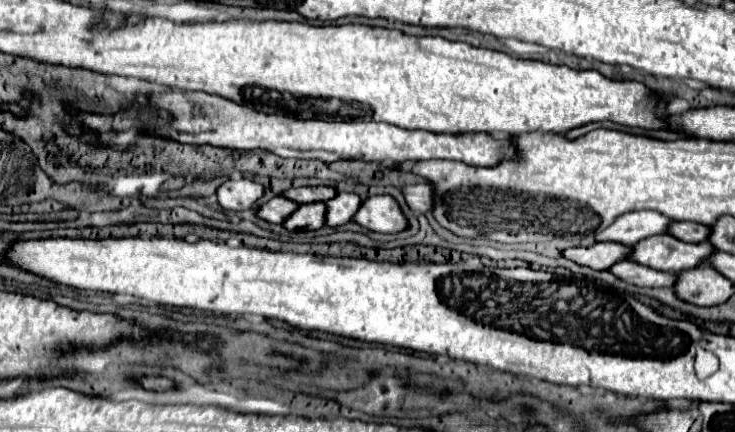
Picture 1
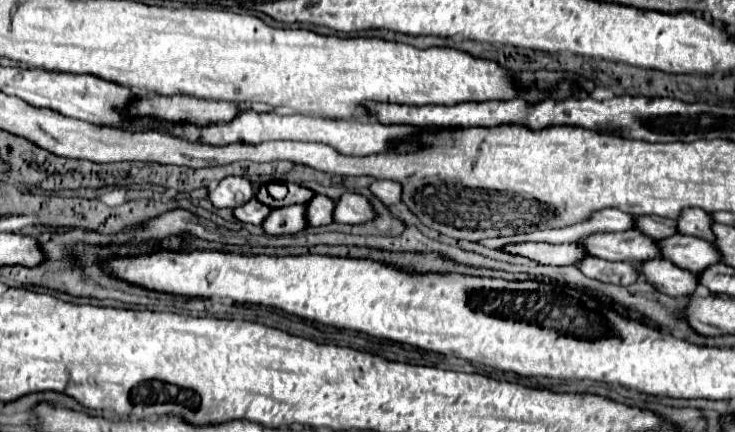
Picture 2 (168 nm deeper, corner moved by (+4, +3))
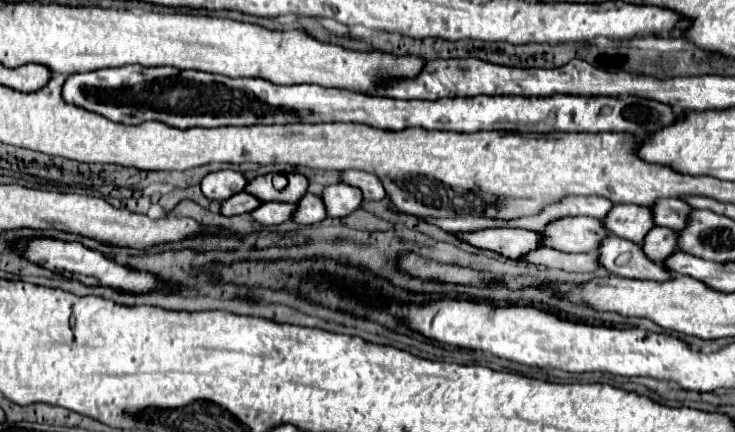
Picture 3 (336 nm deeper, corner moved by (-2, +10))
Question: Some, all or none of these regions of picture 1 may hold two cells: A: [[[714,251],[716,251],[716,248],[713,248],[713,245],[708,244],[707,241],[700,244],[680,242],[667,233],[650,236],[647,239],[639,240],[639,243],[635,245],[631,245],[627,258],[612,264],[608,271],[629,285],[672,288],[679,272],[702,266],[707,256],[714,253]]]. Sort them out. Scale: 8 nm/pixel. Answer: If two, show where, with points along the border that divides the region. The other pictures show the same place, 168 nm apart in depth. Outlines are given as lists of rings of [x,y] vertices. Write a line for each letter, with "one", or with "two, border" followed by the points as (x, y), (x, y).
A: two, border (626, 259), (655, 269), (671, 271), (675, 275)

